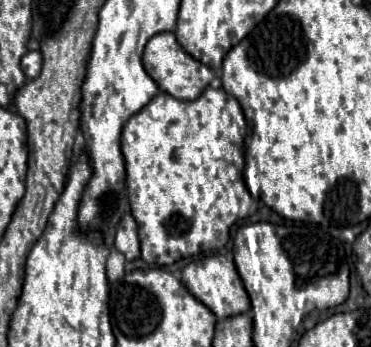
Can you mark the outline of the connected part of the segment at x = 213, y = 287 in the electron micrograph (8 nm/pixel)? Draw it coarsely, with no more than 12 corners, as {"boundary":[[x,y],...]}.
{"boundary":[[223,255],[183,269],[185,287],[219,319],[249,311],[249,295]]}

